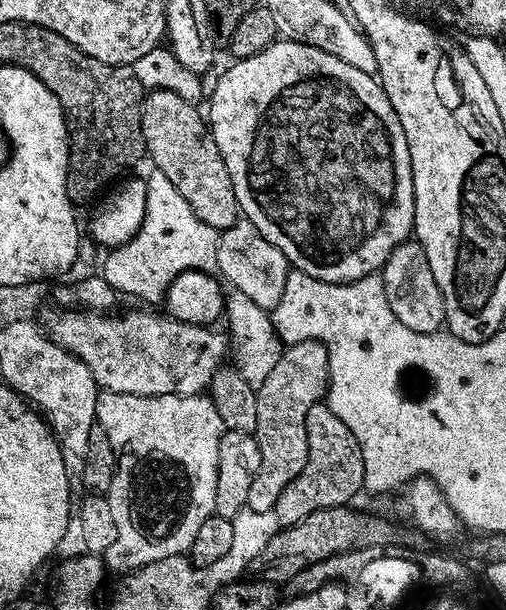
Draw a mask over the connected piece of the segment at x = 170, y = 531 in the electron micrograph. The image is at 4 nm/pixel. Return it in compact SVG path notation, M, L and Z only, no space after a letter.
M113 394L106 402L106 417L114 438L114 452L116 453L116 475L112 477L110 483L110 489L112 489L110 501L118 516L118 528L120 529L118 540L110 551L110 560L125 580L135 580L144 577L145 574L156 574L157 569L168 566L176 559L193 557L198 544L198 532L202 532L206 520L210 520L218 512L218 448L222 448L222 436L226 436L230 427L208 394L162 396L161 398Z

